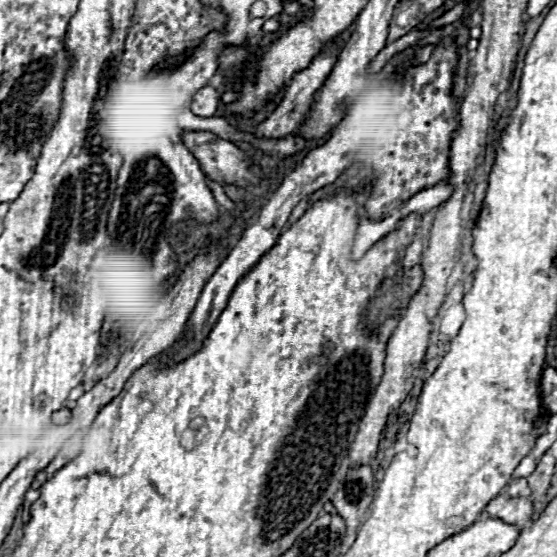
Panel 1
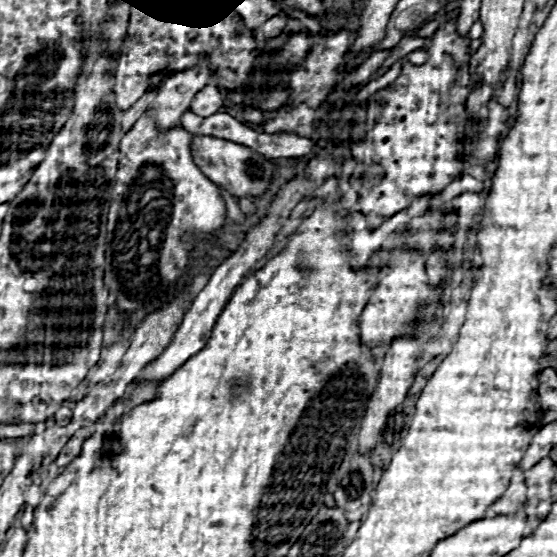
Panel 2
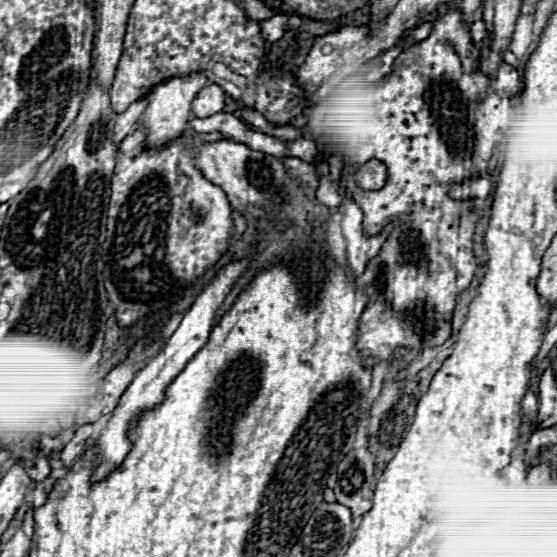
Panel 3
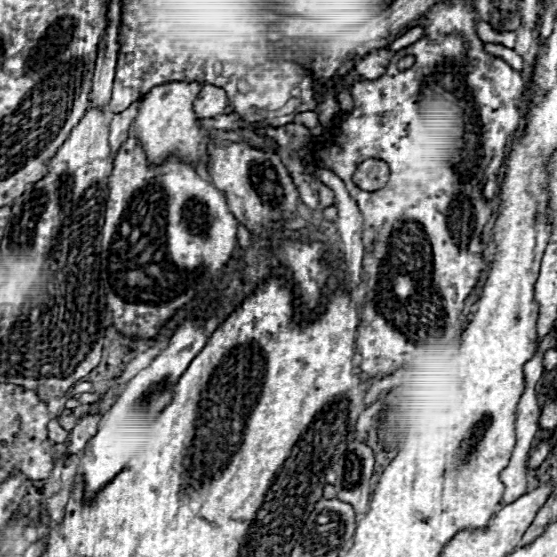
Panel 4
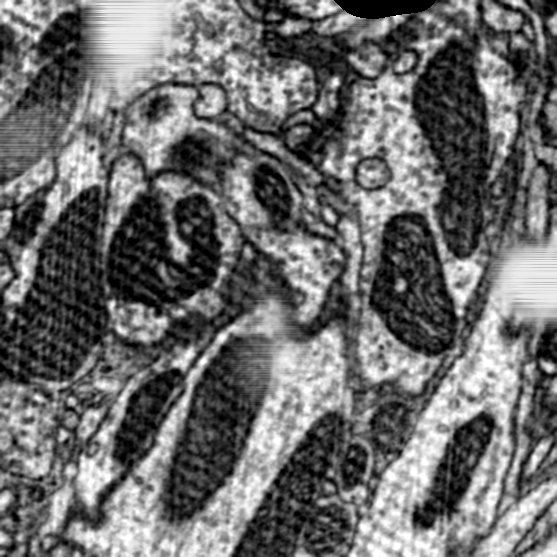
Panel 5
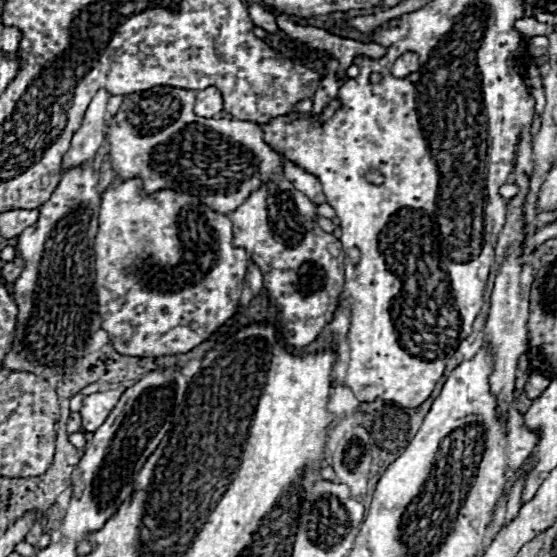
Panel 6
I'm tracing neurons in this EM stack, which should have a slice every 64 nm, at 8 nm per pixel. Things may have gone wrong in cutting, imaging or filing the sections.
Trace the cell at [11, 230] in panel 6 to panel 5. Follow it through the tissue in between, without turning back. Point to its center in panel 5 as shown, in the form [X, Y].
[2, 222]

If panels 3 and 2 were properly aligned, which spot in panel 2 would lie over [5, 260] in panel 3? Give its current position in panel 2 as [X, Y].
[5, 260]

